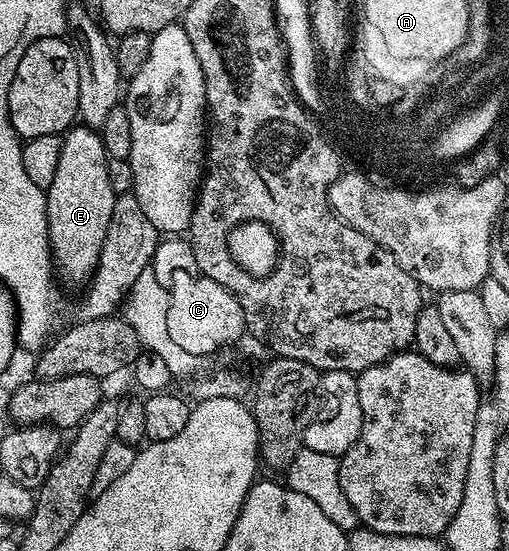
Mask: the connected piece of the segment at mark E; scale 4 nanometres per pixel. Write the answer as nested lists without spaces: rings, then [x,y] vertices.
[[[82,124],[72,125],[71,129],[62,135],[63,148],[61,161],[57,164],[57,172],[53,176],[53,184],[45,191],[47,195],[47,227],[51,241],[51,256],[58,277],[75,286],[90,283],[95,269],[99,267],[101,248],[107,239],[107,229],[113,216],[115,194],[109,184],[107,149],[103,143],[102,133],[98,129]]]

